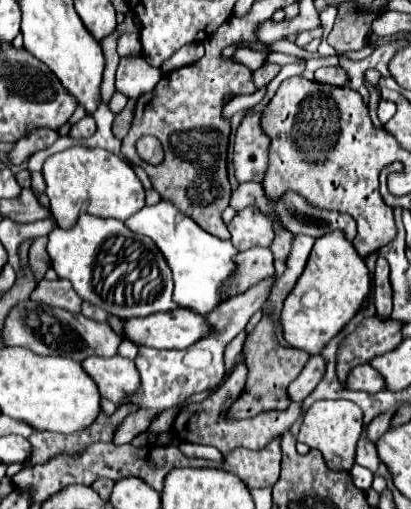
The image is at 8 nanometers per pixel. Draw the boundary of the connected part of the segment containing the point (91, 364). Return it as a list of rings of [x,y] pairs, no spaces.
[[[118,354],[112,358],[86,358],[86,362],[82,362],[82,368],[96,382],[100,394],[114,404],[130,394],[130,390],[136,390],[140,382],[134,362]]]

